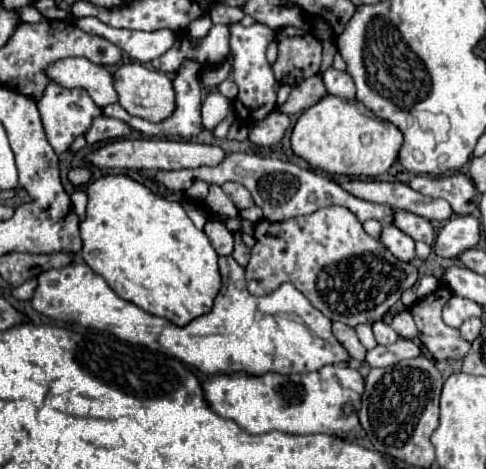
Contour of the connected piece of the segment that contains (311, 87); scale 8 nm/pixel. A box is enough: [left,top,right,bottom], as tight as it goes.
[282,76,326,114]

